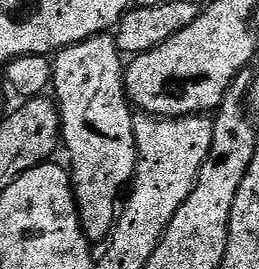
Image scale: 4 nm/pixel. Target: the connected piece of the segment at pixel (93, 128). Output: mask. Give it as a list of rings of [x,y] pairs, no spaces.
[[[111,34],[95,35],[89,39],[84,39],[80,43],[71,43],[69,47],[63,47],[60,51],[55,52],[52,59],[52,85],[51,90],[56,91],[54,94],[55,102],[60,108],[60,125],[62,128],[62,147],[68,150],[68,159],[72,162],[70,174],[72,176],[72,186],[78,204],[80,213],[80,223],[84,226],[84,234],[89,240],[96,239],[107,240],[111,236],[113,227],[116,226],[118,218],[118,203],[116,207],[116,198],[131,184],[136,173],[136,134],[134,133],[134,111],[130,106],[130,100],[124,90],[124,73],[126,70],[125,60],[122,58],[120,51],[116,48],[115,38]]]

